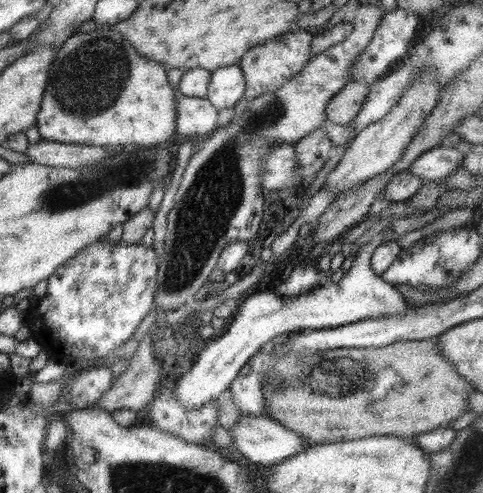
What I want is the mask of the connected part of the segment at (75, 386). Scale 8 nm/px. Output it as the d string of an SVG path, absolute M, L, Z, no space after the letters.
M93 368L92 370L82 370L72 374L74 379L70 382L68 394L74 406L79 409L95 406L95 402L112 386L113 372L108 368Z

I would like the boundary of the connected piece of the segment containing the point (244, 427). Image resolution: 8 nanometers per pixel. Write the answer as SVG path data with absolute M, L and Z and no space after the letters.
M240 415L237 418L234 427L229 430L234 441L234 448L242 453L250 463L262 465L264 467L280 464L292 456L296 456L298 452L304 452L306 448L312 446L308 443L308 439L302 439L300 435L286 429L280 425L277 420L268 416L246 416Z

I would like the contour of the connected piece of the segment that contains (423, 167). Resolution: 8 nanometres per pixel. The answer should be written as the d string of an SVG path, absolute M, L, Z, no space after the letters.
M436 147L425 152L408 168L412 174L428 180L450 176L463 164L465 154L454 147Z

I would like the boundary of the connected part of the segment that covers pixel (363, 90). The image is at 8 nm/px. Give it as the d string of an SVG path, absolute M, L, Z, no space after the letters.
M350 81L336 96L328 101L325 120L334 124L348 124L354 120L367 98L370 83Z

